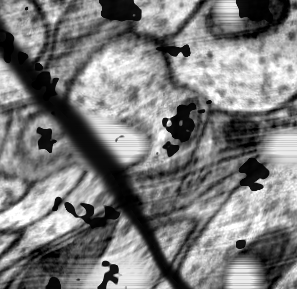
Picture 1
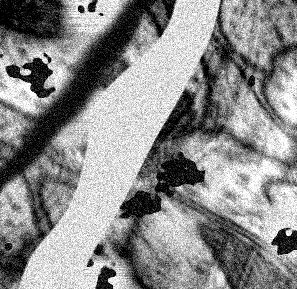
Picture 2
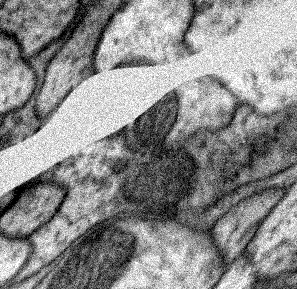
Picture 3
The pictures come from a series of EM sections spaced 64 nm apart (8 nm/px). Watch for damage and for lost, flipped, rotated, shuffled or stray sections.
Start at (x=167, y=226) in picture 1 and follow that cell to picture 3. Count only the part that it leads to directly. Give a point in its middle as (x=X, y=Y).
(x=238, y=229)

